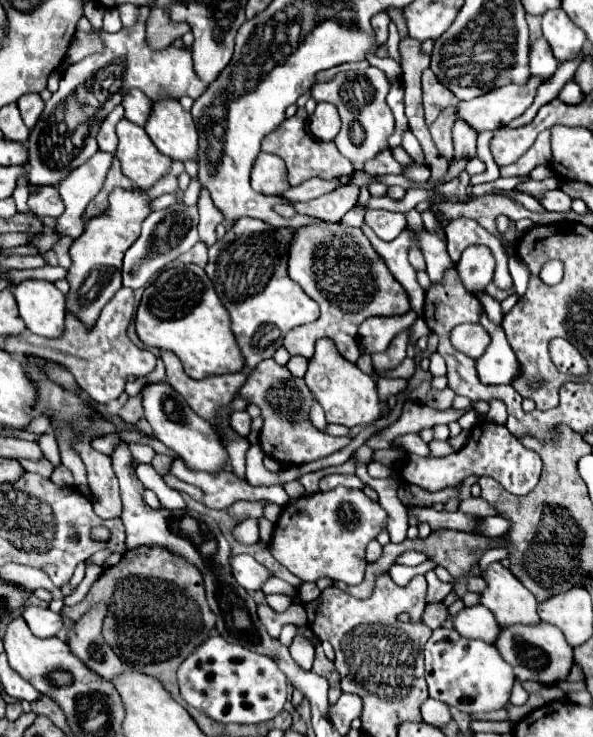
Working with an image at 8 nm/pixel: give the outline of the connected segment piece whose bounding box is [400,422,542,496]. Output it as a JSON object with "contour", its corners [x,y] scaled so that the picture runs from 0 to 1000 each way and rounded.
{"contour":[[[809,573],[799,578],[803,594],[796,592],[786,605],[779,605],[772,613],[752,619],[752,621],[712,621],[702,616],[688,616],[678,635],[678,651],[685,657],[698,657],[722,668],[739,668],[755,659],[769,659],[786,646],[830,646],[836,654],[843,654],[857,668],[870,673],[884,673],[897,668],[897,662],[907,657],[914,624],[901,611],[884,608],[860,586],[833,573]]]}

